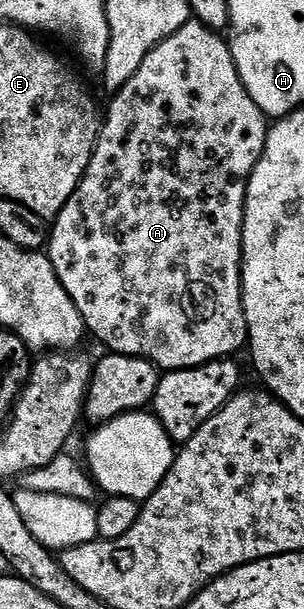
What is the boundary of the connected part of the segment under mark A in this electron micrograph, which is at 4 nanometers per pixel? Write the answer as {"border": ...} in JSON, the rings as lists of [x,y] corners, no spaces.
{"border":[[[198,21],[186,23],[181,29],[177,29],[177,33],[173,33],[165,41],[158,43],[149,53],[149,57],[145,57],[145,61],[141,61],[141,69],[137,69],[137,73],[133,73],[133,77],[120,91],[114,92],[112,99],[115,100],[112,101],[111,108],[108,111],[106,108],[105,118],[102,120],[99,129],[99,140],[95,146],[93,157],[89,161],[89,169],[83,174],[83,180],[77,185],[73,197],[69,197],[69,201],[63,206],[61,213],[54,219],[53,226],[50,228],[49,254],[53,269],[57,273],[61,285],[65,285],[65,293],[69,293],[73,305],[77,305],[77,309],[83,318],[84,328],[90,334],[92,331],[107,346],[106,350],[108,352],[116,355],[137,355],[141,359],[148,359],[149,362],[155,364],[156,367],[164,372],[200,367],[206,363],[212,363],[215,359],[238,356],[238,351],[242,347],[244,350],[249,343],[247,338],[247,318],[243,312],[243,214],[247,204],[247,181],[254,173],[256,165],[259,164],[259,158],[262,157],[265,149],[265,141],[269,130],[268,116],[264,115],[262,109],[256,105],[253,97],[249,97],[249,93],[237,73],[237,65],[233,61],[230,42],[220,32],[210,31],[204,23]]]}

